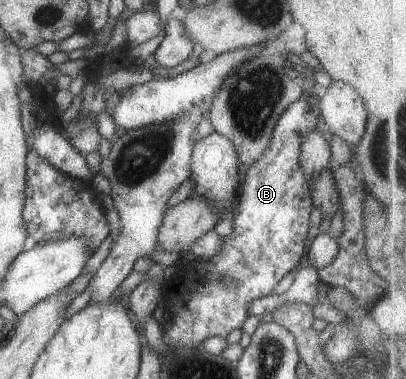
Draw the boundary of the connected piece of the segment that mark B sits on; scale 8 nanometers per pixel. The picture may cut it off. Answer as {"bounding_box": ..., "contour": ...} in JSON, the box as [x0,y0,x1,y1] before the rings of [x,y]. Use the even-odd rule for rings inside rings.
{"bounding_box":[161,96,319,348],"contour":[[[302,96],[293,102],[281,114],[273,128],[271,142],[267,152],[247,169],[241,179],[241,186],[237,202],[233,207],[233,231],[227,238],[221,237],[221,245],[213,256],[203,258],[207,264],[207,272],[211,278],[201,274],[199,270],[187,270],[179,266],[179,270],[171,280],[161,285],[161,301],[169,308],[169,322],[161,328],[165,344],[172,348],[197,348],[207,338],[221,337],[225,339],[232,331],[242,328],[250,316],[252,304],[275,292],[279,282],[290,272],[304,262],[307,246],[308,231],[311,226],[312,198],[307,178],[301,170],[300,149],[303,135],[309,134],[319,120],[318,106],[309,104],[309,100]],[[223,278],[231,280],[231,286],[223,286]]]}

